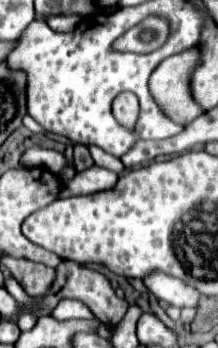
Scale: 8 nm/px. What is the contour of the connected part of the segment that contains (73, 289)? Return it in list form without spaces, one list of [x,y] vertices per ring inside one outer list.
[[[63,260],[55,268],[55,280],[53,280],[53,284],[47,288],[45,294],[37,296],[39,308],[33,310],[33,308],[27,308],[25,304],[19,304],[19,312],[21,314],[31,314],[35,318],[49,316],[61,298],[75,298],[75,300],[85,302],[89,306],[89,310],[95,314],[95,318],[99,318],[107,326],[115,326],[123,318],[123,314],[127,312],[127,302],[115,296],[115,290],[111,288],[111,282],[109,282],[109,278],[105,274],[101,274],[101,272],[97,272],[97,270],[93,270],[93,268],[85,266],[85,264],[73,262],[73,260]]]

